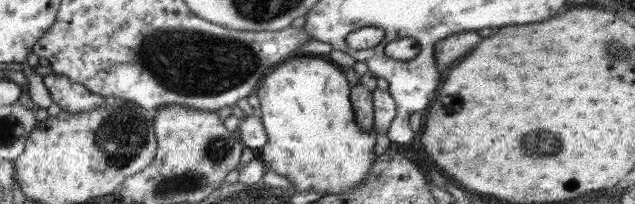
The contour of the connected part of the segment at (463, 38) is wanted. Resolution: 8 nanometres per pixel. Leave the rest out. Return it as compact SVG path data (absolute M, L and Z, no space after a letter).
M477 31L456 33L438 42L435 47L435 58L440 68L446 67L447 63L457 61L459 57L467 55L477 43L481 43L481 35Z

